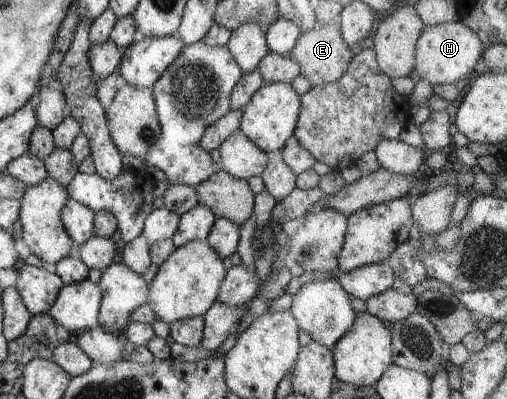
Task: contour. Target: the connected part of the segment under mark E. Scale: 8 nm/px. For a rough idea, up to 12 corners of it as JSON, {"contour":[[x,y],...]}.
{"contour":[[335,21],[288,56],[313,87],[340,80],[354,54]]}

